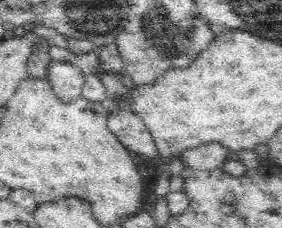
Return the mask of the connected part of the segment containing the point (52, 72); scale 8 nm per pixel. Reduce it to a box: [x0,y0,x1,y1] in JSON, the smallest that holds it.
[46,64,85,102]

